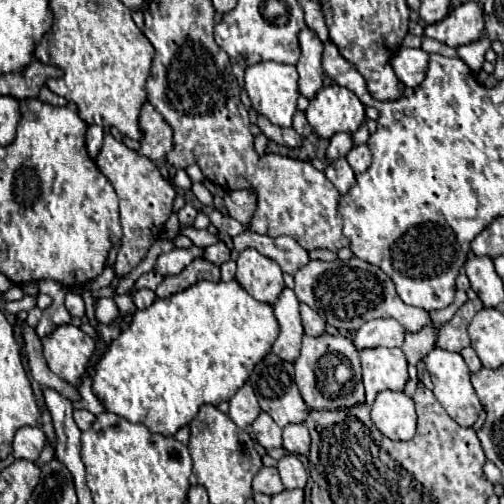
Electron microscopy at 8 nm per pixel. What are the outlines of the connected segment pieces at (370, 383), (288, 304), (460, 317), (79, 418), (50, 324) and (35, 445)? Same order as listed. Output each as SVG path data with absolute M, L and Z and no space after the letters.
M373 347L361 349L361 369L363 369L363 385L365 385L365 399L367 405L375 401L379 391L403 391L409 375L407 375L407 361L399 347Z
M283 289L277 303L273 305L275 317L279 321L279 337L273 343L273 353L283 357L285 361L295 361L301 349L301 317L299 317L299 301L291 289Z
M467 301L449 323L445 323L439 331L439 341L437 347L441 349L449 349L449 351L461 351L463 347L469 345L469 337L467 337L467 325L471 323L473 315L479 311L479 305Z
M77 409L77 411L73 413L73 417L75 417L75 423L77 423L77 427L79 427L81 431L87 431L87 429L91 427L91 423L95 421L95 415L89 413L89 411L83 411L83 409Z
M53 299L53 303L43 311L43 317L37 323L35 331L37 331L39 337L45 337L47 333L51 333L51 329L55 329L55 325L63 325L63 323L69 323L69 321L71 321L71 315L65 309L63 299L61 301Z
M21 427L13 439L13 457L35 461L45 445L45 433L41 427Z

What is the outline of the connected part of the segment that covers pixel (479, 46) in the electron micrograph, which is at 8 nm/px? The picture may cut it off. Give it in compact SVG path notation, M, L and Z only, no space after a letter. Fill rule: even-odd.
M484 36L477 41L473 41L473 43L469 43L469 45L457 47L457 55L477 73L481 69L483 61L485 61L483 57L485 57L485 53L489 48L491 48L491 41L487 36Z

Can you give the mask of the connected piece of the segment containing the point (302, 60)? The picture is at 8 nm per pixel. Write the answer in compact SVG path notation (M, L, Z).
M305 27L299 33L299 45L301 45L301 55L297 61L299 93L305 95L307 99L311 99L323 85L323 81L321 81L321 77L323 77L323 67L321 67L323 43L311 27Z

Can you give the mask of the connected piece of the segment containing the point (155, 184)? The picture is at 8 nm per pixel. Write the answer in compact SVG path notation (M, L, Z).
M105 135L105 143L103 143L99 155L95 157L95 163L97 163L99 171L111 181L111 185L117 193L117 199L119 199L123 239L121 239L121 249L119 249L117 261L115 261L115 273L127 275L131 269L135 269L143 261L145 253L155 243L155 239L159 239L163 225L173 209L173 201L175 201L177 193L171 187L171 183L167 179L163 179L163 175L153 165L151 159L125 147L121 141L113 139L113 135Z

